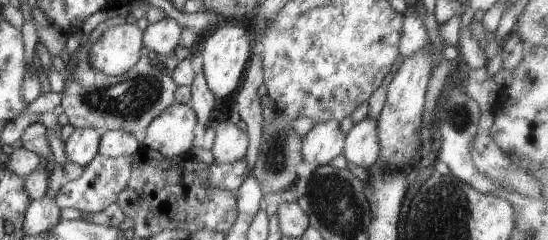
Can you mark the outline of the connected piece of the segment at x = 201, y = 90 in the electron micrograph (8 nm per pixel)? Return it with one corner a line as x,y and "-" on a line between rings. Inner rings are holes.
197,60
195,73
189,88
189,107
195,112
196,117
196,126
194,129
196,132
202,132
207,127
205,123
207,123
209,112
213,109
213,103
215,103
216,99
214,99
213,93
207,87
200,63

